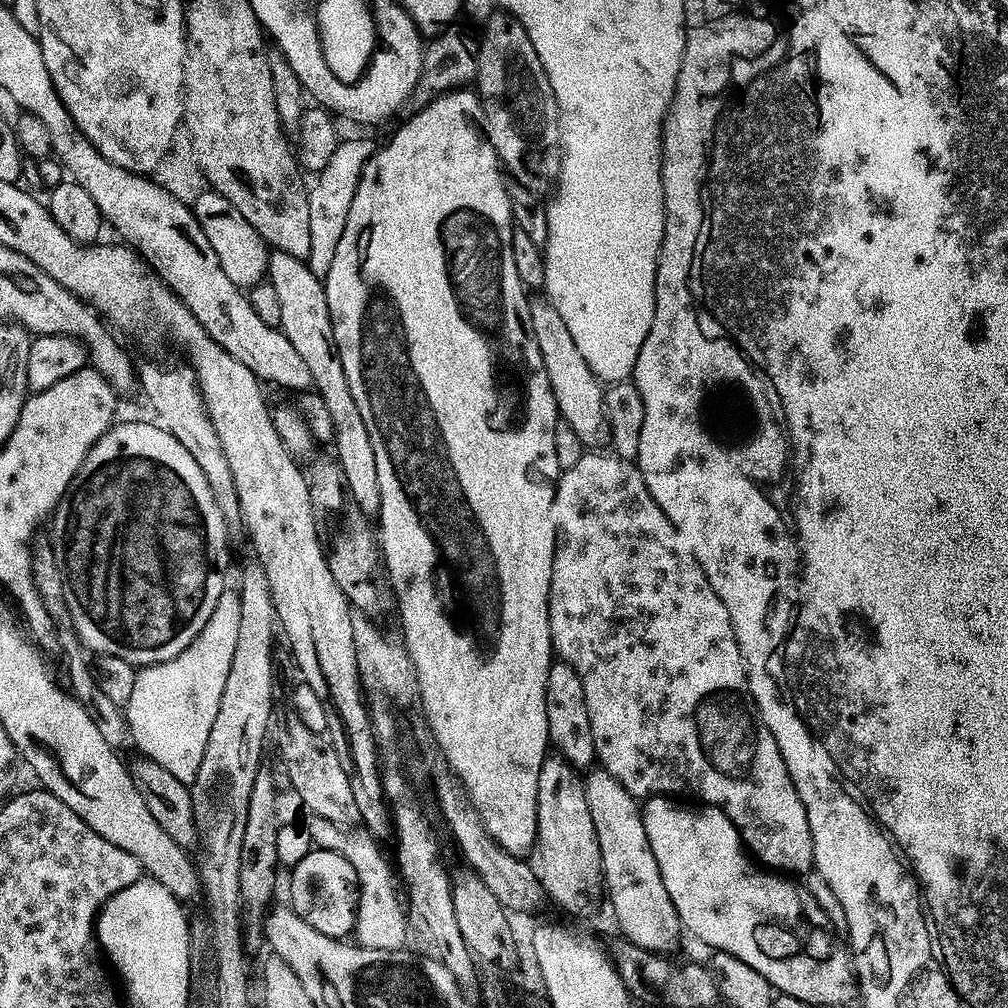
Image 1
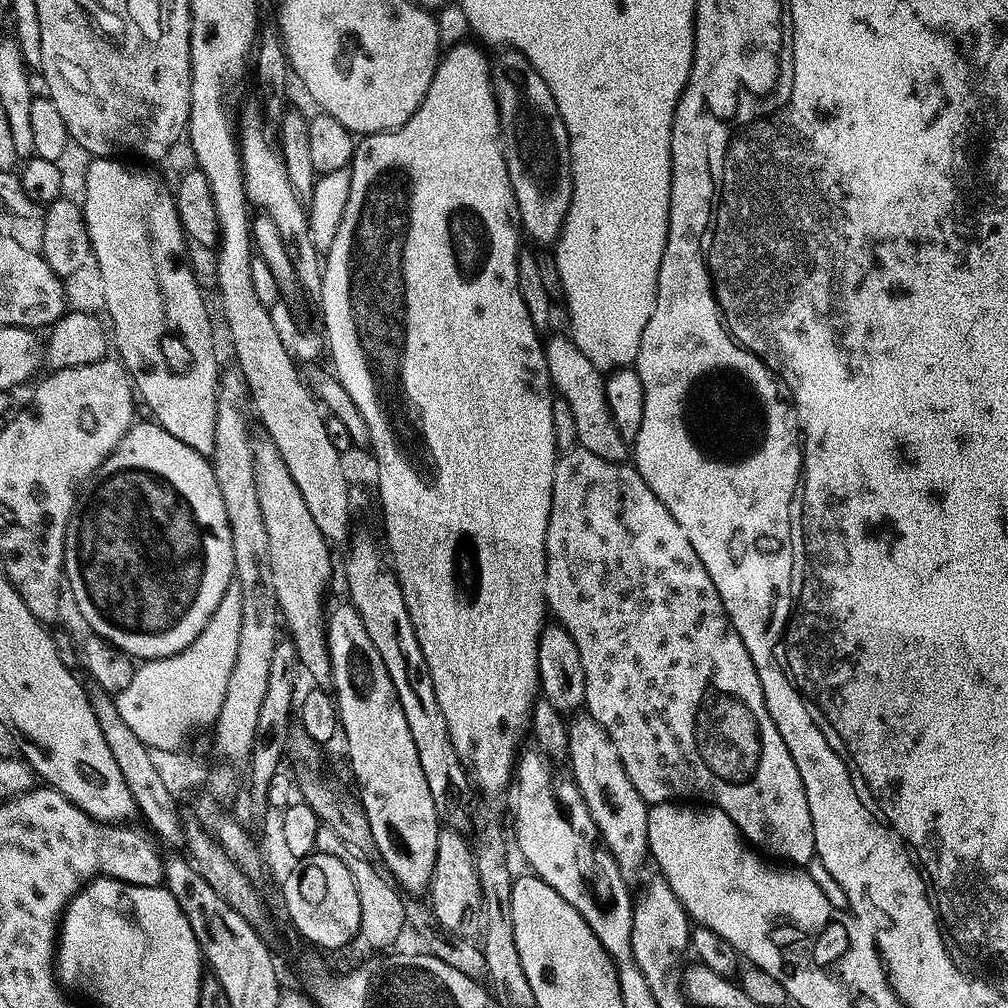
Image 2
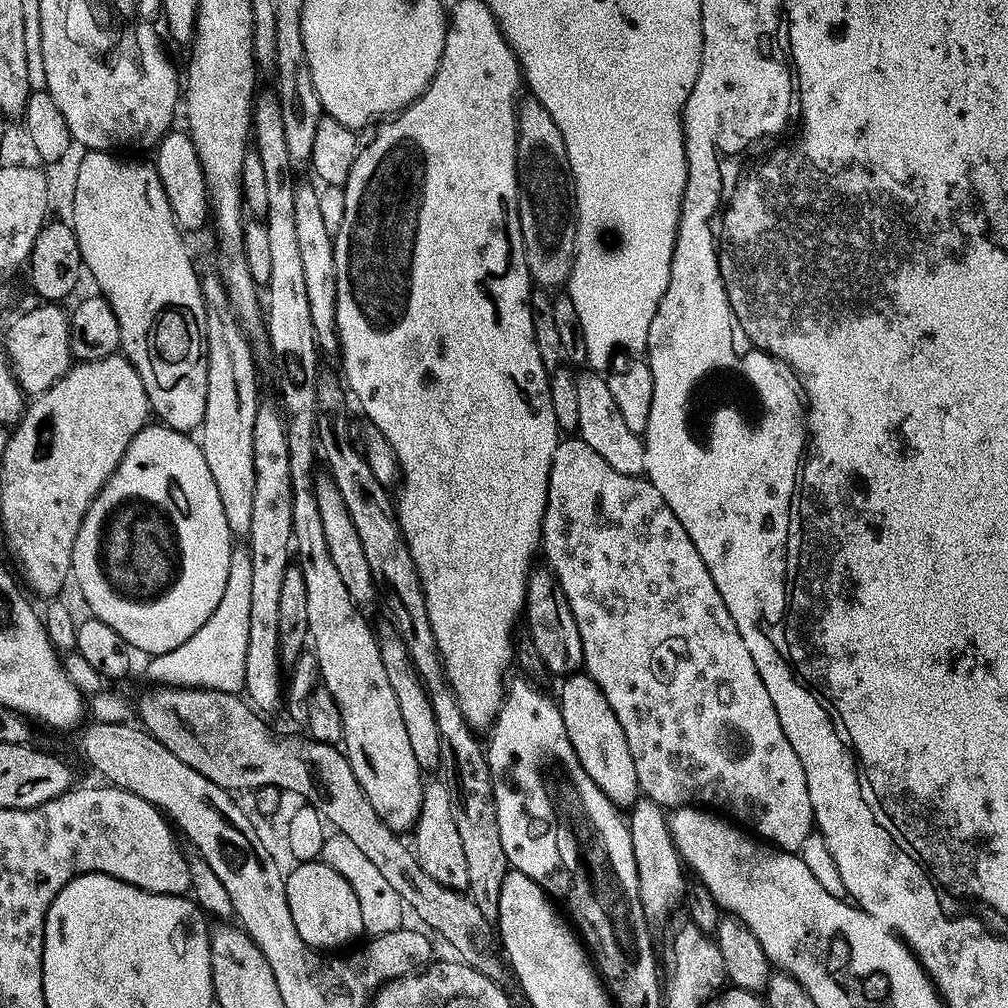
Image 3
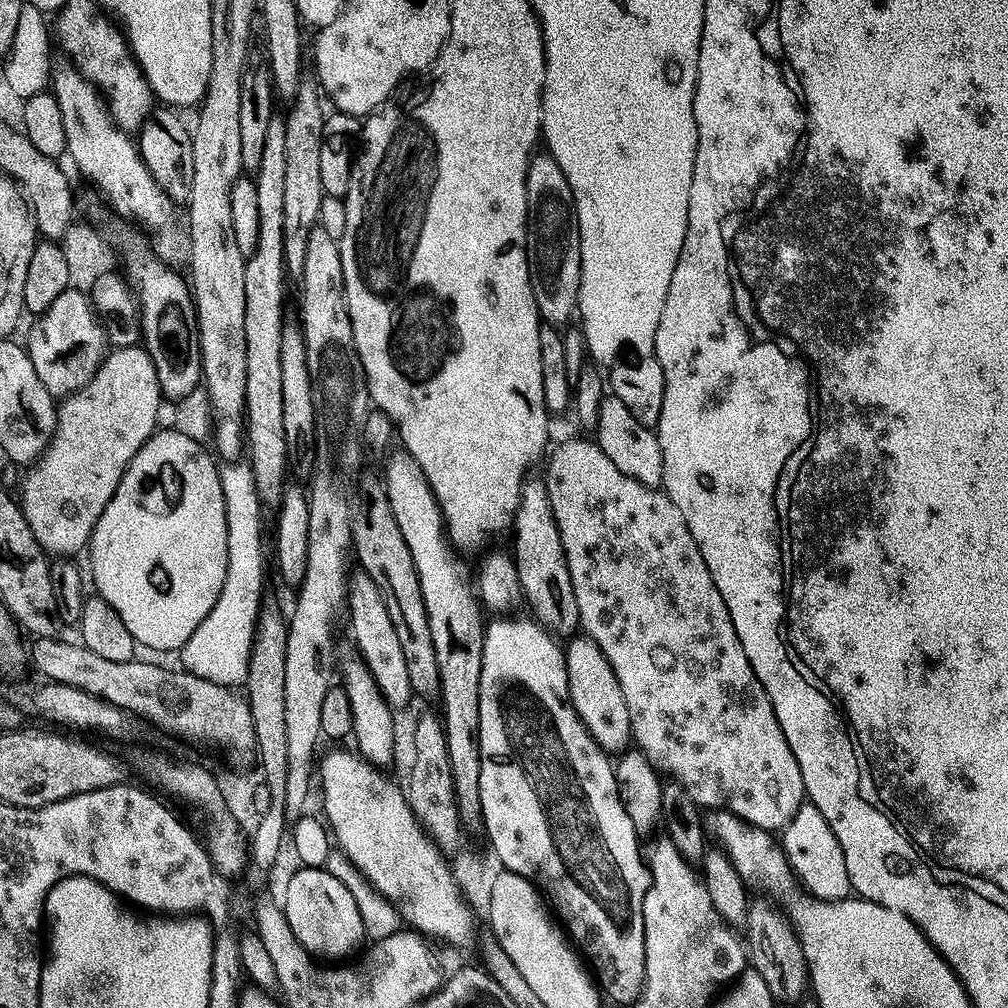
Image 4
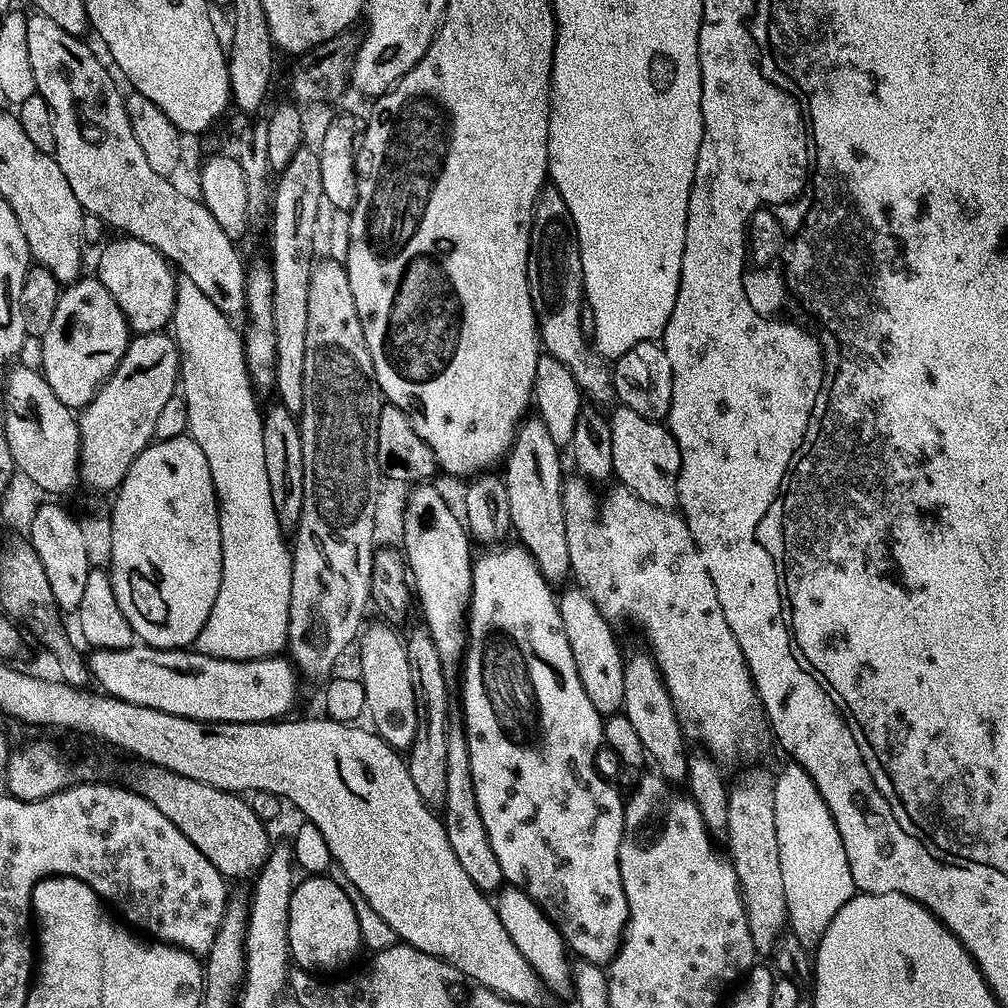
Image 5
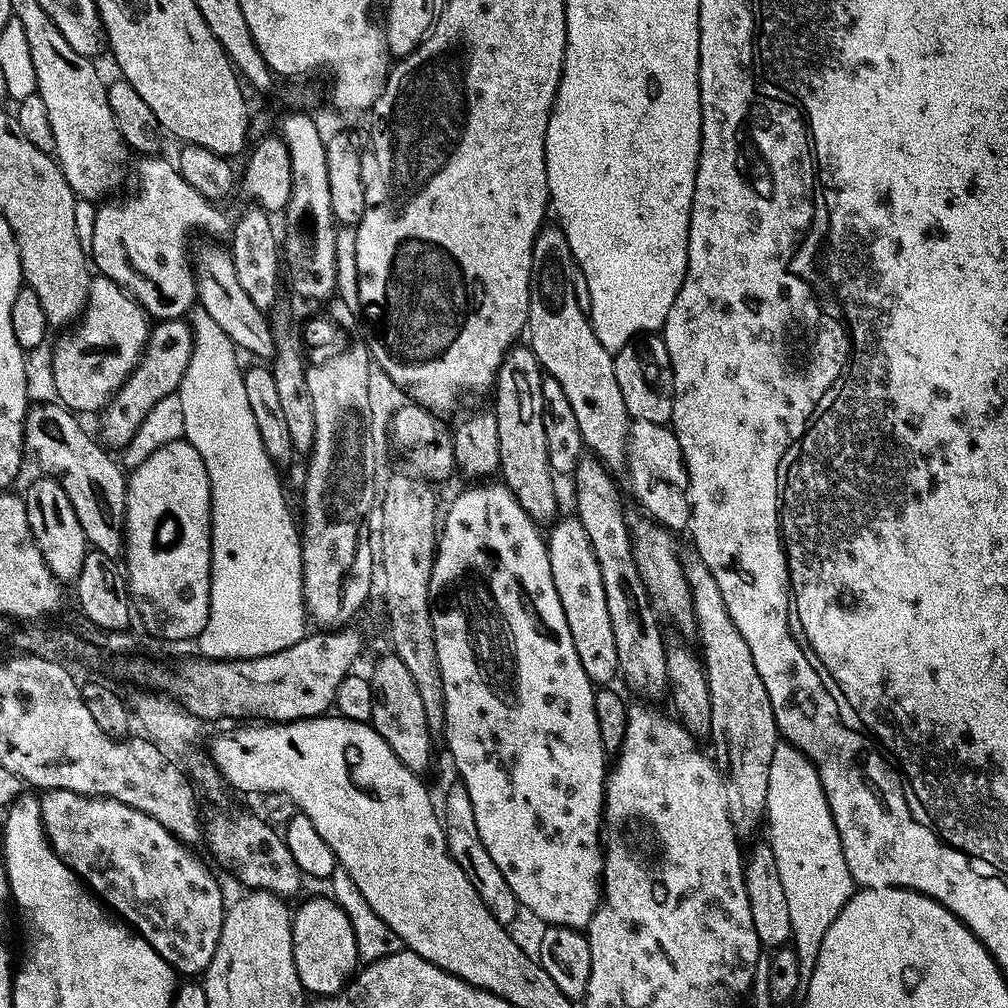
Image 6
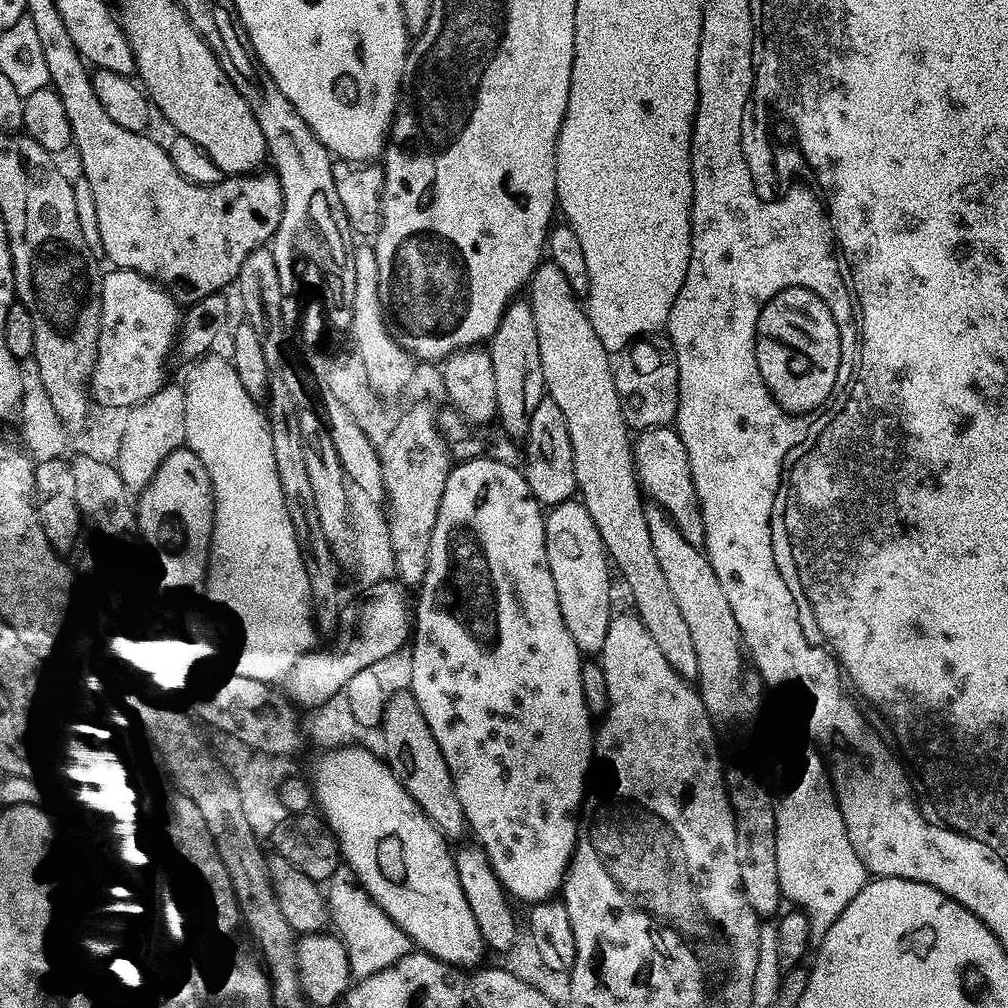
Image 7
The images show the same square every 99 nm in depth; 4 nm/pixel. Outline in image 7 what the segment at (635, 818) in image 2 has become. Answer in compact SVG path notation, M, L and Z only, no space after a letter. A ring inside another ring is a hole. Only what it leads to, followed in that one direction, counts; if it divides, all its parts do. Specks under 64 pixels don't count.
M573 498L551 505L544 518L544 545L550 574L554 578L554 590L558 590L558 610L562 610L562 622L566 622L570 638L574 638L574 646L578 646L582 654L599 654L614 615L614 572L602 534L598 534L598 526L594 526L594 518L590 518L590 510L586 510L584 503Z

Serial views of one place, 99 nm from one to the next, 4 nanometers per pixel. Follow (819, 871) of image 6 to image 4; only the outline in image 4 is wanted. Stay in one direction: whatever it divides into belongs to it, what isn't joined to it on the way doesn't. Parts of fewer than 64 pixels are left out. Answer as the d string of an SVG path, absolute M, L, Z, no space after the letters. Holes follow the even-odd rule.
M811 802L801 804L790 823L782 829L782 847L788 856L788 865L801 888L817 900L846 900L852 892L850 874L846 874L846 858L834 830L822 818Z

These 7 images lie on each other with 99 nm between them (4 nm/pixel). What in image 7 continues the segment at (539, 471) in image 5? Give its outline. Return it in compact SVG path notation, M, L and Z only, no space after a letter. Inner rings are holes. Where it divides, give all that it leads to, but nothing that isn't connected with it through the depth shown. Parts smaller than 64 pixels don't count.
M516 298L502 314L498 330L486 348L494 366L494 390L496 391L496 414L501 424L512 436L527 437L530 418L538 410L538 402L546 398L542 354L538 354L538 326L534 326L534 310L527 299Z

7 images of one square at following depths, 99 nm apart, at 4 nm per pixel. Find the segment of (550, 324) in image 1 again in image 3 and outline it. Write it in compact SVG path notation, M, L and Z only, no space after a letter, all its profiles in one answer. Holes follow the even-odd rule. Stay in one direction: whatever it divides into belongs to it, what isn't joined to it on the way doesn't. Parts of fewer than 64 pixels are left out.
M584 370L576 376L576 389L578 390L578 436L590 446L590 450L602 454L602 459L618 474L631 476L644 476L646 454L644 441L637 433L632 432L618 414L618 405L608 389L608 381L599 371Z

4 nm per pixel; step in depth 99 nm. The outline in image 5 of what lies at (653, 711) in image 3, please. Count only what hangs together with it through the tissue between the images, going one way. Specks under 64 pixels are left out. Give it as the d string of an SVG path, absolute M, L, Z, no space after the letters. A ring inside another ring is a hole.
M572 474L565 479L562 490L562 514L566 518L566 546L570 546L571 575L576 576L575 583L587 592L588 597L598 606L605 620L617 622L616 620L633 620L638 627L644 631L648 639L647 647L653 659L656 661L661 675L664 677L664 684L668 688L669 696L673 700L673 706L680 720L685 725L697 724L700 727L700 740L709 756L717 761L736 760L743 752L752 752L760 744L760 735L766 732L766 717L764 705L760 702L760 695L756 692L756 684L752 681L752 672L748 669L748 663L744 660L742 650L738 646L738 638L730 630L730 622L726 622L726 614L722 614L722 602L718 602L718 590L714 590L714 582L710 582L710 574L706 570L706 562L702 562L702 554L698 554L698 546L688 529L688 523L684 520L679 511L671 508L659 508L650 502L642 502L638 494L634 494L629 488L615 486L604 496L601 502L596 497L597 490L588 480L579 474Z

